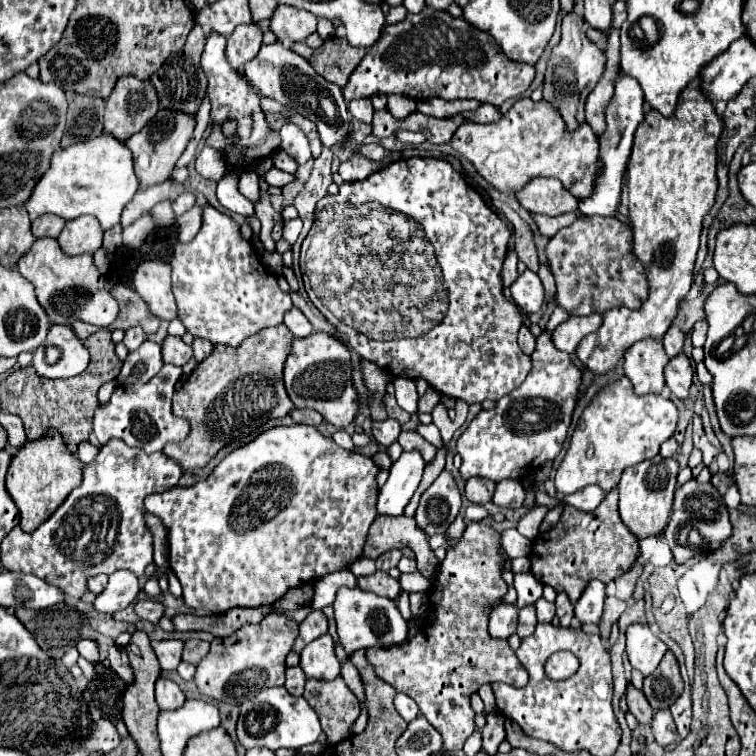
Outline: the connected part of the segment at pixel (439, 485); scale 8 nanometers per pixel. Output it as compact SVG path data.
M440 472L432 486L422 494L416 510L416 524L426 536L444 534L460 510L460 492L450 472Z

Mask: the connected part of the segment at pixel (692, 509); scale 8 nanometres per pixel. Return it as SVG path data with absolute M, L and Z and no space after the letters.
M690 480L686 482L684 486L678 486L676 492L674 492L674 508L672 508L672 514L670 514L670 522L668 526L664 528L664 536L666 536L666 542L674 554L674 560L678 564L684 564L686 560L690 560L694 554L698 554L698 550L690 548L686 544L686 538L688 538L688 532L690 530L698 530L704 538L704 544L708 546L710 552L718 550L720 544L724 540L730 538L730 532L732 532L732 526L730 526L730 518L728 518L728 508L724 504L724 498L722 494L708 482L708 484L700 484L698 480Z

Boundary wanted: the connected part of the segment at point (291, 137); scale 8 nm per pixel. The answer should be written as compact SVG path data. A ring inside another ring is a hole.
M286 122L280 130L280 138L282 138L282 150L290 154L298 164L306 164L310 160L312 152L310 152L308 138L296 124Z

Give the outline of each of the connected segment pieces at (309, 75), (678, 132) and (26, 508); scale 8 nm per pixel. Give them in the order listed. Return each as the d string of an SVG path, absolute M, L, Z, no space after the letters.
M280 42L268 46L262 44L258 56L244 66L244 76L250 80L250 84L254 84L260 90L262 96L274 98L282 106L292 108L292 112L310 118L316 124L320 140L326 148L346 144L350 132L350 114L346 110L342 88L324 80L300 54L284 48Z
M702 78L692 80L682 94L682 118L678 114L666 118L650 110L634 134L628 162L628 208L634 230L634 254L646 268L650 296L640 310L608 310L598 332L580 340L574 354L582 366L596 376L614 372L616 364L634 342L662 338L678 312L678 302L690 290L702 218L716 200L716 144L724 128L722 118L716 114L714 104L706 100L700 84Z
M48 432L46 440L42 438L24 444L16 452L6 476L6 488L20 510L20 528L24 532L38 528L38 524L42 524L42 520L48 520L54 514L54 508L58 508L58 504L62 504L70 490L74 490L80 482L82 462L66 450L66 444L58 436L58 432Z

